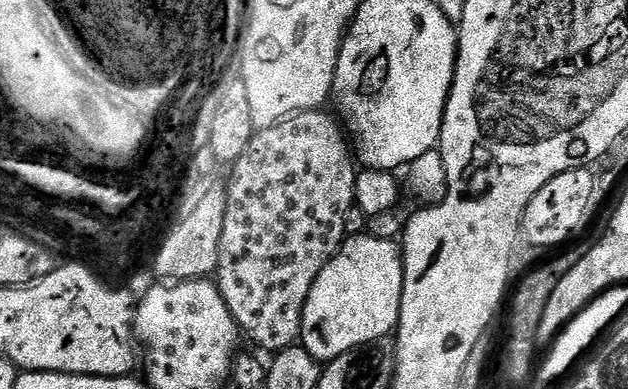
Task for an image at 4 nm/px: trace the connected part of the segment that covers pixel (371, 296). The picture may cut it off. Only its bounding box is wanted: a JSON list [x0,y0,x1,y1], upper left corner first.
[299,232,404,364]

